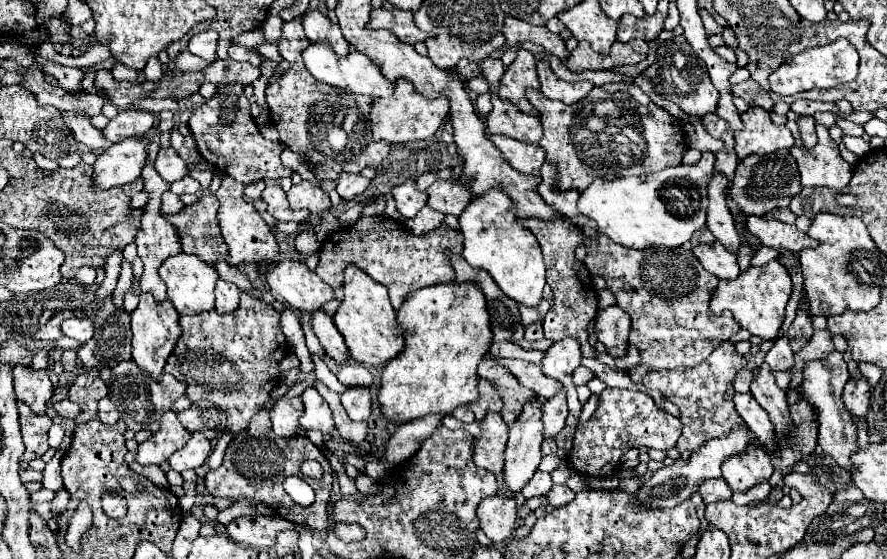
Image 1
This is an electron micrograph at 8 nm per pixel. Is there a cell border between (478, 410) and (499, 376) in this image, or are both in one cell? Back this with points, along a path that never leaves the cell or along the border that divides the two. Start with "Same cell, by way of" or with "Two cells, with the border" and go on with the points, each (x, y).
Two cells, with the border (480, 378), (487, 378), (493, 384), (493, 387), (499, 392), (499, 395), (503, 400), (503, 408), (500, 412)

